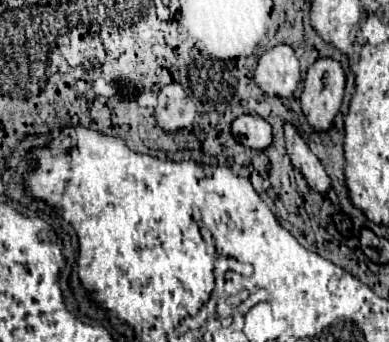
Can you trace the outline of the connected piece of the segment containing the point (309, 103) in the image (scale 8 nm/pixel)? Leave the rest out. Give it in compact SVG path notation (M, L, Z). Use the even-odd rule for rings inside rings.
M321 58L309 66L305 76L305 88L301 94L303 114L313 130L327 130L341 106L345 90L345 74L339 62ZM327 74L327 84L323 76Z

